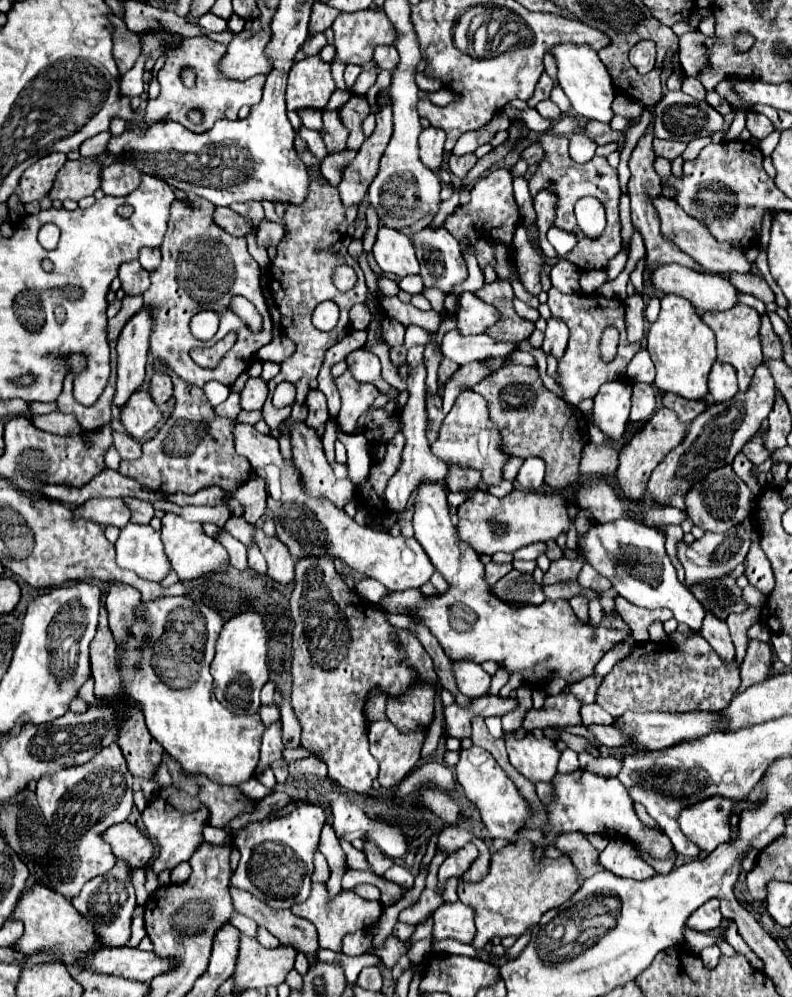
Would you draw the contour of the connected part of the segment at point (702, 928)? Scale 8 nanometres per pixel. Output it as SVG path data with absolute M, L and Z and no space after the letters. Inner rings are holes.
M718 899L706 901L686 921L688 929L700 931L700 933L708 933L712 929L718 929L720 925L722 925L722 913L720 913L720 907L718 907Z

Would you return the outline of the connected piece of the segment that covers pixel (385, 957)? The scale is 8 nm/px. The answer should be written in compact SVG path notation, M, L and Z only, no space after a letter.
M390 935L390 937L384 941L384 945L382 945L380 949L376 949L374 953L376 953L376 955L382 959L382 963L390 969L390 967L394 967L394 961L398 961L398 957L400 957L402 953L408 953L408 949L404 947L404 943L402 943L398 937Z

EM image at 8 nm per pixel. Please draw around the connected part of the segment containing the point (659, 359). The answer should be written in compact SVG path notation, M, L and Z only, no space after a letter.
M664 295L660 303L660 315L650 325L646 335L648 353L656 365L654 383L660 391L678 393L686 399L702 399L706 395L706 379L710 367L717 360L715 335L684 297Z

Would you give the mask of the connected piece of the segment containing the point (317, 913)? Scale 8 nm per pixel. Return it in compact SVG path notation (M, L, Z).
M314 883L312 891L310 891L310 897L306 901L302 901L302 903L292 905L292 913L298 915L298 917L304 917L304 919L308 919L308 921L312 921L316 925L320 947L340 953L344 935L354 933L358 929L368 929L370 925L374 925L382 915L382 905L380 905L380 901L368 901L368 899L358 897L354 891L342 891L332 901L328 901L326 895L328 895L326 885Z

